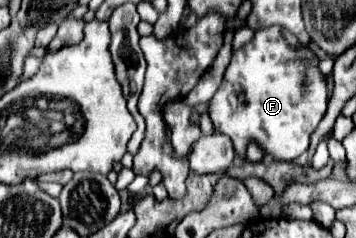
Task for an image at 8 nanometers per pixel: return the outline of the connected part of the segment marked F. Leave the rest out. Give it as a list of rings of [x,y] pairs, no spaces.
[[[278,26],[258,30],[248,44],[244,44],[240,50],[232,54],[230,66],[224,74],[222,90],[218,90],[216,98],[210,102],[210,118],[218,132],[232,138],[238,158],[246,156],[250,140],[256,140],[264,148],[264,152],[270,154],[272,158],[286,162],[296,160],[302,152],[306,152],[306,148],[310,148],[310,136],[324,118],[328,106],[326,82],[316,64],[318,58],[308,48],[302,50],[290,48],[288,42],[282,38],[282,28]]]

